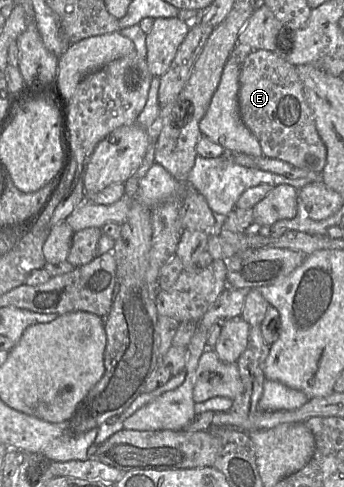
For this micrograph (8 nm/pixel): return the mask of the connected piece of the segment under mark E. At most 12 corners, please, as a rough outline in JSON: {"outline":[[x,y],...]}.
{"outline":[[251,51],[242,121],[262,156],[322,172],[327,149],[294,65]]}

